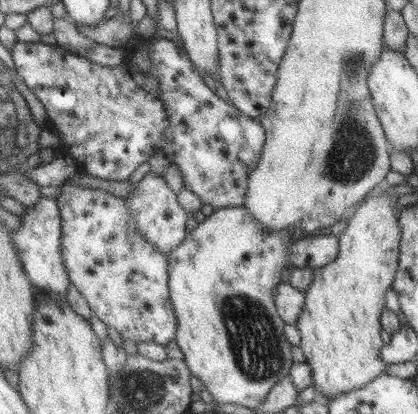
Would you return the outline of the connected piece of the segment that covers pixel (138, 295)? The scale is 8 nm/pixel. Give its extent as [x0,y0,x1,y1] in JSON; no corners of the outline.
[55,182,177,347]

